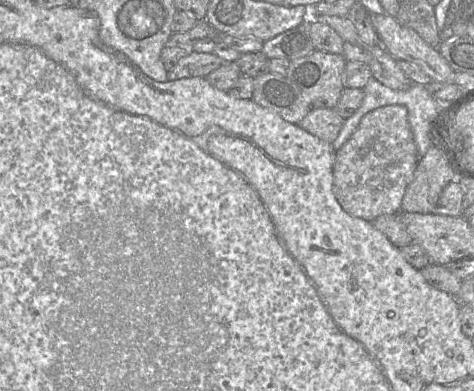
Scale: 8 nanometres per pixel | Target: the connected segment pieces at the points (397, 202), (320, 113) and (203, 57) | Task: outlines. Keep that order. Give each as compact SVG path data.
M385 105L369 111L347 142L336 151L333 193L344 211L373 221L383 214L399 213L406 188L418 164L418 150L404 105Z
M312 108L298 125L319 139L333 143L344 121L334 109Z
M190 52L171 71L168 71L168 81L181 78L207 77L223 63L223 60L213 53Z

